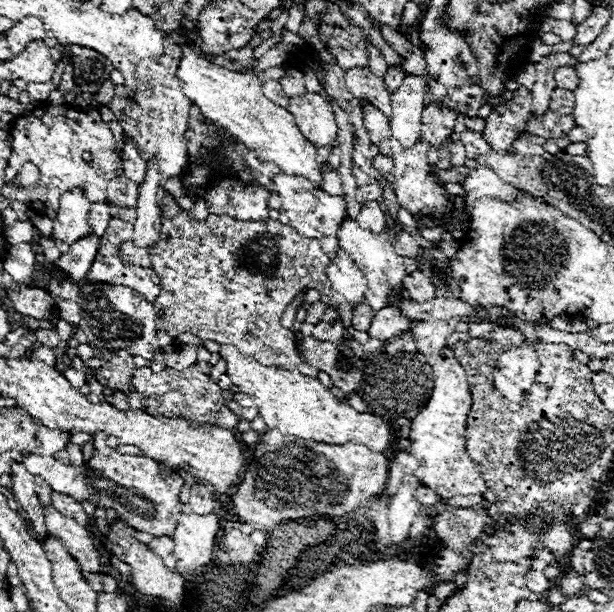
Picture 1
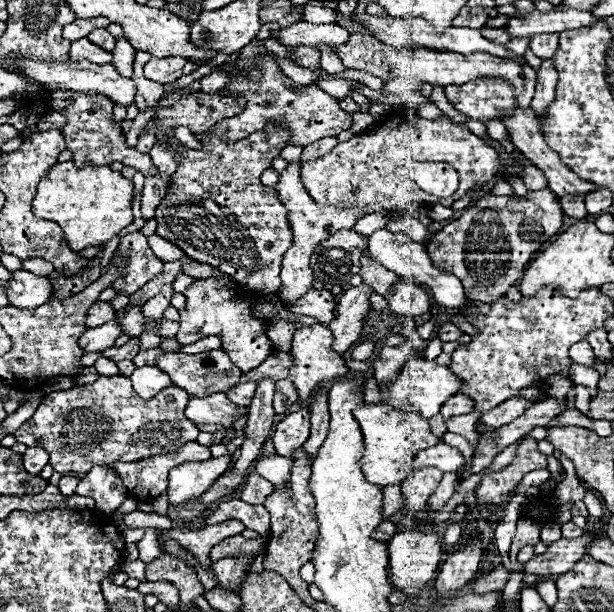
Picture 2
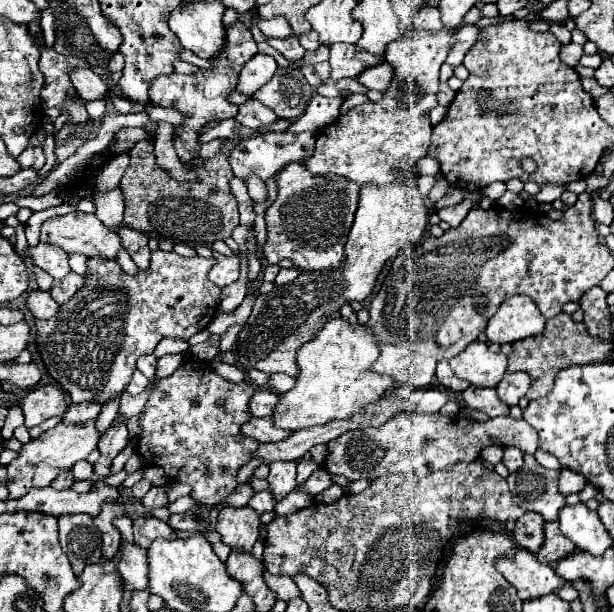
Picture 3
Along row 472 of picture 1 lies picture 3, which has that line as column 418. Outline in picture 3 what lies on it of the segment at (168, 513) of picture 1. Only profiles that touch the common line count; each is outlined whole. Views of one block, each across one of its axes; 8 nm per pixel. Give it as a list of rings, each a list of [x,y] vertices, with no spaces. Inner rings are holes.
[[[452,28],[438,32],[412,30],[412,38],[396,40],[386,48],[386,62],[396,70],[394,78],[378,102],[364,102],[350,108],[336,122],[326,126],[316,140],[316,152],[306,168],[312,174],[344,176],[360,186],[384,186],[396,180],[414,184],[418,180],[416,162],[430,146],[430,110],[438,106],[438,70],[454,44]],[[400,170],[404,174],[400,174]]]

